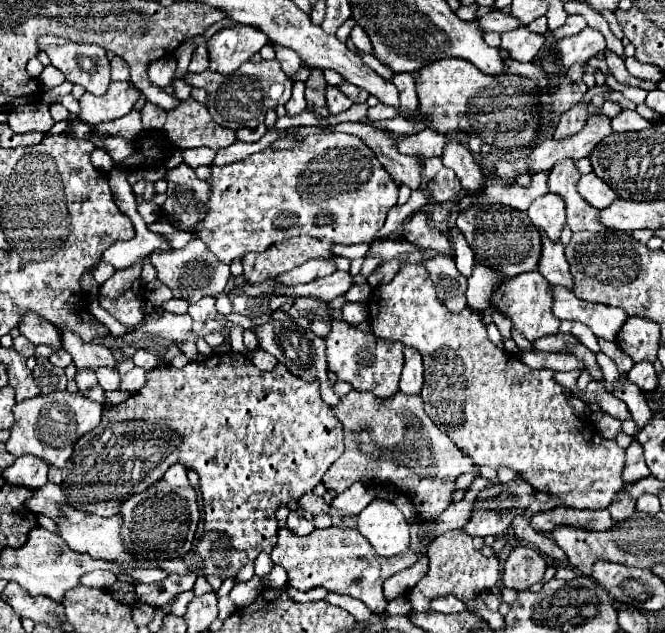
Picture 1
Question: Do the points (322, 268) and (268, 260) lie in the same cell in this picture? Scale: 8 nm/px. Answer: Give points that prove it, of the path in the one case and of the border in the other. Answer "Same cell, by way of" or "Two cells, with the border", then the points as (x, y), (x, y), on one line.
Two cells, with the border (276, 280), (281, 273), (293, 270), (295, 267), (300, 267), (307, 261), (313, 259), (332, 260)

